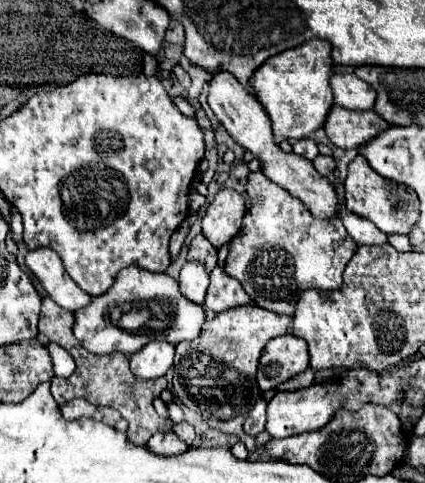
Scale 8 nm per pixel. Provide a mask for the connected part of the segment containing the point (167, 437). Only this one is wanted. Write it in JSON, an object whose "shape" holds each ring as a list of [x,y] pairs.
{"shape":[[[172,430],[170,432],[158,432],[148,440],[148,448],[156,454],[172,456],[172,454],[182,454],[188,450],[188,444],[182,442]]]}

